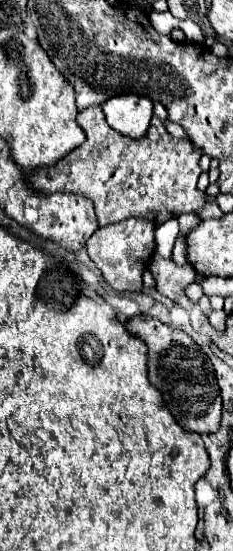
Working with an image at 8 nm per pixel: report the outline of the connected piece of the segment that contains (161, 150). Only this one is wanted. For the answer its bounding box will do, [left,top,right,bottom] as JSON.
[24,106,206,226]

